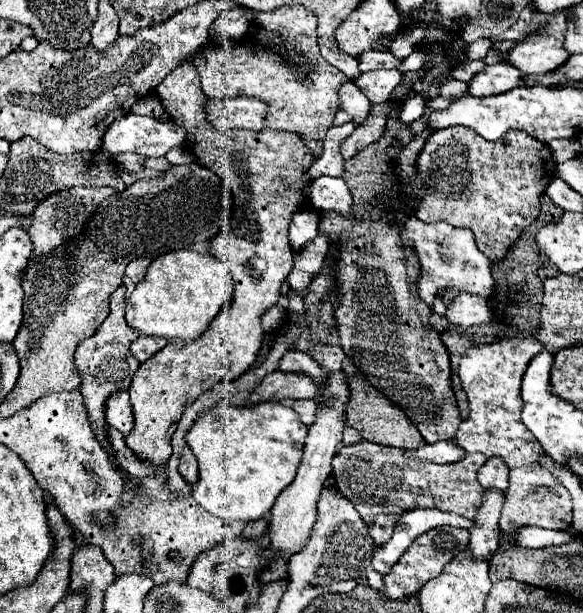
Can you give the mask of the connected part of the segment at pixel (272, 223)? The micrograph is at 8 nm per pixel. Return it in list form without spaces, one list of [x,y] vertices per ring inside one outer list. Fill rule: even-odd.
[[[183,62],[177,66],[171,74],[167,74],[159,84],[155,94],[165,102],[165,110],[171,114],[171,120],[177,126],[183,126],[187,130],[185,150],[195,154],[209,170],[219,174],[229,188],[233,190],[235,200],[235,212],[227,226],[211,240],[209,248],[211,254],[215,254],[221,262],[225,262],[231,270],[233,282],[235,282],[235,294],[227,308],[221,310],[217,320],[209,324],[209,330],[201,334],[201,338],[193,342],[181,342],[181,340],[169,340],[163,350],[159,350],[153,358],[143,362],[137,370],[137,378],[133,376],[133,382],[129,386],[131,394],[131,410],[133,410],[133,430],[125,436],[125,444],[137,454],[137,458],[143,458],[143,462],[151,462],[153,466],[165,464],[171,456],[171,438],[177,430],[179,418],[183,410],[193,404],[193,400],[207,392],[213,384],[221,380],[233,380],[239,378],[255,360],[261,350],[261,342],[265,338],[265,330],[261,326],[261,314],[269,306],[275,306],[281,296],[281,282],[287,278],[291,264],[293,264],[293,252],[287,238],[287,228],[291,222],[291,214],[303,210],[309,198],[309,178],[307,168],[315,160],[307,148],[303,146],[303,140],[297,134],[281,132],[281,130],[233,130],[233,132],[217,132],[209,122],[205,120],[205,94],[199,86],[199,74],[193,66],[193,62]]]

